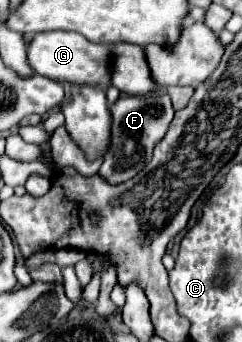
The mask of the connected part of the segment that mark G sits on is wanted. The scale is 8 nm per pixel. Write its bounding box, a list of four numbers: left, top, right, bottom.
[27,32,111,86]

